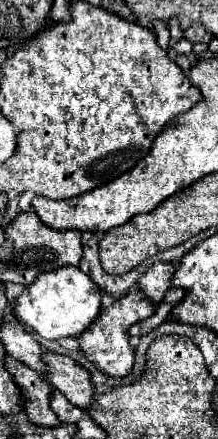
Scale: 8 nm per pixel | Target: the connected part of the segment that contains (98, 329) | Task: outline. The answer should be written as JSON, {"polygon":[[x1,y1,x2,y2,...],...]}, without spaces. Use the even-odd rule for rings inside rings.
{"polygon":[[141,290,129,292,127,296,115,300,109,308,103,308,99,320,93,322,93,328,89,328,89,332,85,332,85,336,79,336,81,350,101,372,105,372,113,378,123,378,123,376,131,374,133,364,135,364,135,350,129,344,129,340,131,340,129,328,135,322,149,318,153,312,155,312,155,304]]}

